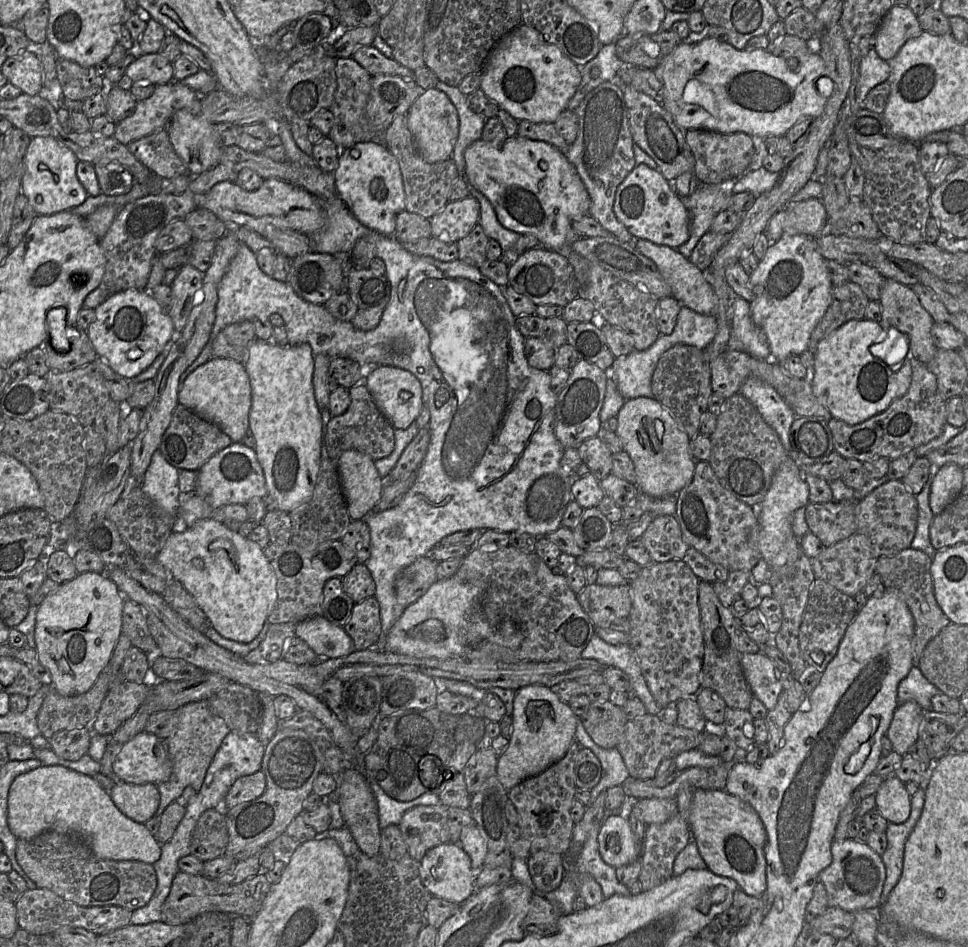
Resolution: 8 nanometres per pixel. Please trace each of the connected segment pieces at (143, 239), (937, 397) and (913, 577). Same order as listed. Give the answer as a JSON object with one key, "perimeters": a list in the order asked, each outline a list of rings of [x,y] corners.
{"perimeters":[[[[218,163],[207,171],[194,176],[181,194],[148,194],[125,204],[116,215],[106,235],[101,239],[106,269],[99,286],[88,294],[83,308],[96,309],[110,296],[126,289],[145,290],[151,272],[152,259],[157,254],[155,242],[161,230],[173,219],[183,219],[197,207],[195,195],[208,192],[217,183],[236,181],[239,172]]],[[[913,358],[908,391],[886,410],[857,425],[848,425],[836,418],[831,418],[827,423],[833,437],[834,450],[845,459],[856,459],[864,463],[879,457],[893,460],[915,450],[938,437],[946,422],[947,401],[938,391],[936,376],[926,364]]],[[[907,548],[893,556],[881,557],[876,565],[876,574],[881,577],[885,588],[897,590],[913,616],[915,624],[913,659],[915,665],[918,665],[928,643],[951,624],[936,601],[931,565],[932,558],[930,556],[913,548]]]]}

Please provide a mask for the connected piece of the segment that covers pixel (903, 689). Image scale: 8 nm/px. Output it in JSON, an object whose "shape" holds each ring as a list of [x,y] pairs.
{"shape":[[[914,665],[898,685],[898,706],[907,701],[914,701],[924,712],[932,711],[931,699],[940,693],[941,690],[930,683],[921,670]]]}

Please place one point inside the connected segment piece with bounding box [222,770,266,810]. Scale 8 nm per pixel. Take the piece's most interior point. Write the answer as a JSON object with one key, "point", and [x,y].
{"point":[246,788]}

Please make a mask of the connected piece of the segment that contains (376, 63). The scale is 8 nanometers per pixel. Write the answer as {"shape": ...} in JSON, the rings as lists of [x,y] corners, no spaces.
{"shape":[[[372,45],[357,48],[352,53],[351,58],[358,62],[371,76],[384,74],[414,80],[414,71],[402,66],[393,58],[385,57]]]}

